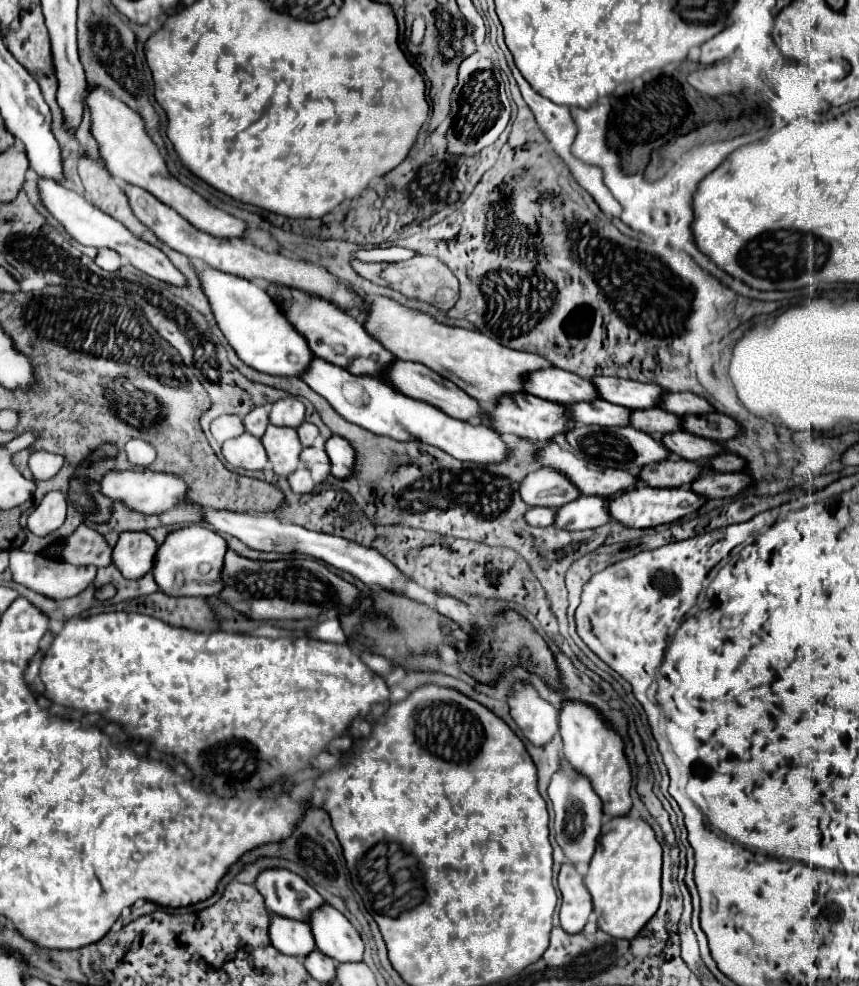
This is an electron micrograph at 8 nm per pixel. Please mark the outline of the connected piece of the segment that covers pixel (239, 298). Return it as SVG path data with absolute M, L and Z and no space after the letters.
M196 269L196 275L200 279L204 295L210 301L218 327L246 365L270 375L300 377L312 357L312 351L306 345L306 339L294 331L278 305L270 301L270 297L258 283L216 269Z

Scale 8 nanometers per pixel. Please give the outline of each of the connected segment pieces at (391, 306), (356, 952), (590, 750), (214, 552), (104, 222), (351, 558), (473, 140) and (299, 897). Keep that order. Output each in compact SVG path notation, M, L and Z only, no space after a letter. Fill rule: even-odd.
M364 291L356 293L366 303L362 311L362 325L370 337L374 337L396 359L418 361L428 369L434 369L438 375L454 381L454 385L464 389L464 393L474 397L484 407L492 405L502 395L520 393L524 375L550 367L550 363L540 355L508 349L480 331L442 325L432 315L414 307L406 307L392 297L370 297Z
M330 903L322 905L322 909L316 909L310 915L308 923L314 933L316 949L320 949L322 953L340 963L362 961L364 945L358 931Z
M566 701L560 713L560 735L564 741L564 749L562 749L564 759L572 765L572 769L578 775L590 781L594 793L598 793L598 797L602 799L602 813L606 817L628 815L632 807L632 799L630 799L632 775L618 733L596 713L594 707Z
M188 525L184 529L172 531L166 541L158 547L154 557L154 579L158 587L166 595L186 595L186 597L210 597L216 595L220 585L220 571L222 571L222 559L228 545L226 541L212 529L204 525Z
M38 179L38 193L40 193L42 205L50 211L50 215L64 227L64 231L74 241L78 241L82 245L96 247L96 249L100 249L100 247L114 249L114 251L118 251L120 257L124 257L136 269L140 269L140 271L144 271L144 273L148 273L148 275L164 281L164 283L186 285L184 275L168 261L168 257L160 249L156 249L156 247L140 241L138 237L134 237L120 221L112 219L110 215L106 215L98 207L94 207L84 195L80 195L80 193L76 193L76 191L64 187L64 185L58 185L56 181L42 181L42 179Z
M194 503L200 511L200 521L212 525L216 531L220 533L230 533L232 537L238 537L242 543L246 543L252 549L258 551L276 551L276 553L302 553L302 555L310 555L314 559L320 559L340 571L348 571L354 577L358 577L360 581L364 581L370 587L378 587L384 591L392 591L392 593L406 593L406 587L410 581L410 577L402 575L400 569L396 569L394 563L390 563L384 555L380 555L376 549L372 547L362 547L356 541L348 541L344 537L336 537L336 535L326 535L326 533L318 533L318 531L310 531L306 527L294 525L294 523L286 523L280 521L276 517L268 517L266 513L260 517L252 515L252 513L238 513L238 511L214 511L210 507L198 505Z
M476 51L460 65L458 85L452 93L452 115L454 125L452 125L452 137L448 139L448 151L454 155L480 153L484 147L492 145L508 125L510 103L506 99L506 93L500 93L500 83L492 75L490 59L484 57L482 51ZM492 97L504 97L504 99L492 99Z
M288 869L260 871L254 887L258 893L262 893L266 907L282 917L308 921L308 913L324 903L314 887L310 887L298 873Z

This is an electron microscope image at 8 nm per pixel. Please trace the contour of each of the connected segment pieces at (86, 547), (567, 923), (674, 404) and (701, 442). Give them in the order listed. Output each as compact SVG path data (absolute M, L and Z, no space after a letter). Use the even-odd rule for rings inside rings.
M82 523L74 533L64 537L60 557L66 563L72 565L108 565L110 563L110 545L106 545L106 539L86 523ZM90 557L90 559L86 559Z
M562 865L558 875L558 887L562 893L560 925L566 933L580 933L592 913L592 897L574 865Z
M664 393L660 399L660 407L678 417L714 411L706 399L702 399L694 393Z
M688 431L662 435L662 445L666 445L666 449L670 449L670 453L674 453L686 461L704 461L704 459L710 459L724 451L722 445L718 445L710 439L704 439L704 437L696 437Z

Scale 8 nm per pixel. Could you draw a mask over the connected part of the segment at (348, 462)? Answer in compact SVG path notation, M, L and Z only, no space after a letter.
M332 435L326 441L326 453L330 457L330 465L332 465L332 475L338 479L344 479L352 473L352 465L354 465L354 451L350 447L350 443L344 437Z

